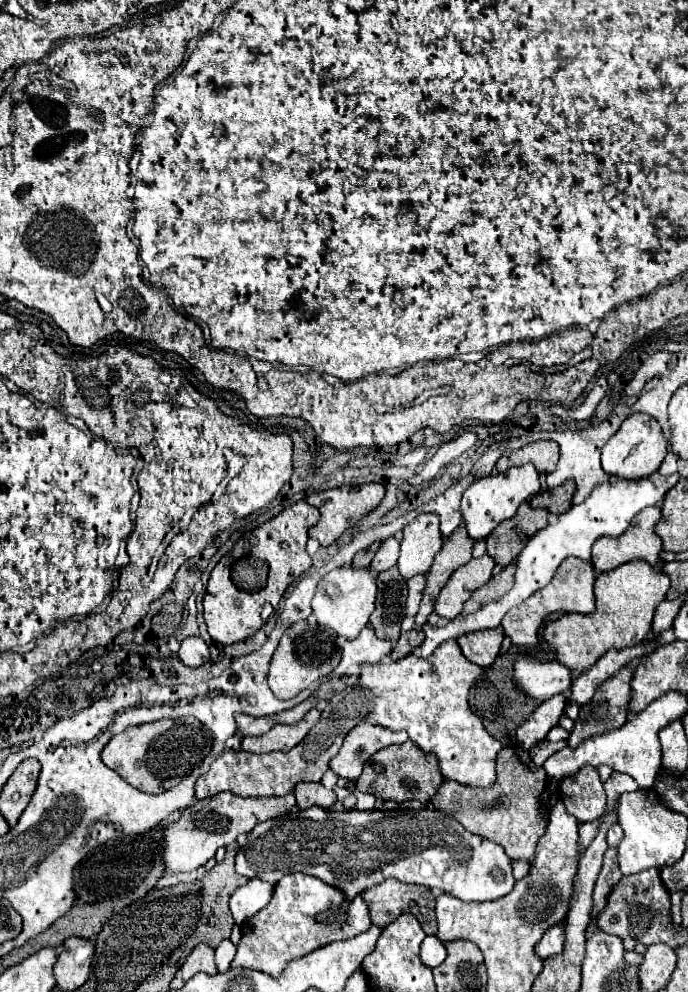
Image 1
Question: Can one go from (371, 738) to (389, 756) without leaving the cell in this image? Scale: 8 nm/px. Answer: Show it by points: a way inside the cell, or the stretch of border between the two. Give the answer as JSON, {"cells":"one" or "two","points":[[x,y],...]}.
{"cells":"two","points":[[356,780],[362,774],[366,761],[371,759],[374,753],[377,753],[384,747],[399,745],[409,740]]}

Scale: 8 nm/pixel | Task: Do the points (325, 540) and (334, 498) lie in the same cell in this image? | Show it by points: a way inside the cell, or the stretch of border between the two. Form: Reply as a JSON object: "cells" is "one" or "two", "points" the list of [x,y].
{"cells":"one","points":[[329,521],[333,511]]}

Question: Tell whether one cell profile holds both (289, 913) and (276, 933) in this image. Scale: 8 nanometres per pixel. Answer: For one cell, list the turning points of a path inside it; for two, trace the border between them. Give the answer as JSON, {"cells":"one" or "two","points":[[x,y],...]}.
{"cells":"one","points":[[280,921]]}

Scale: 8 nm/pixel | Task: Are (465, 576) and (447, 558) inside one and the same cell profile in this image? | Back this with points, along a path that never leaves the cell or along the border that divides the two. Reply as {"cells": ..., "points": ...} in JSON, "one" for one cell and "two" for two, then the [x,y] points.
{"cells":"two","points":[[435,611],[436,599],[440,591],[450,580],[452,573],[462,567],[462,565],[466,565],[473,558]]}

